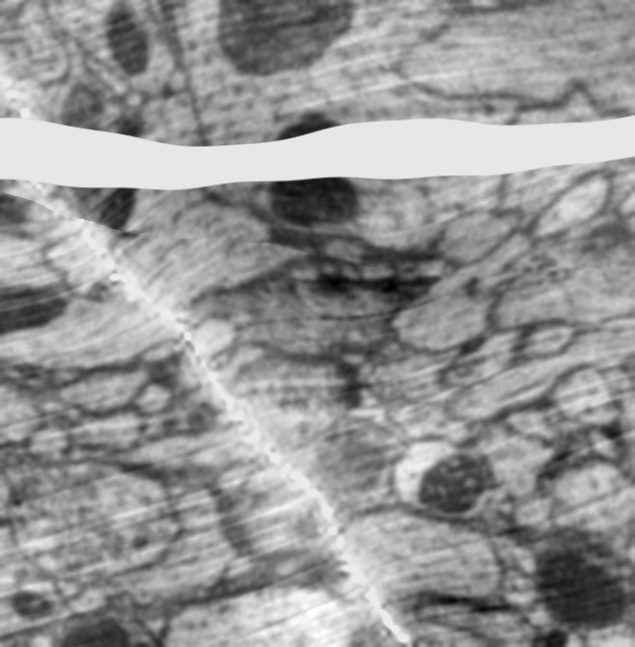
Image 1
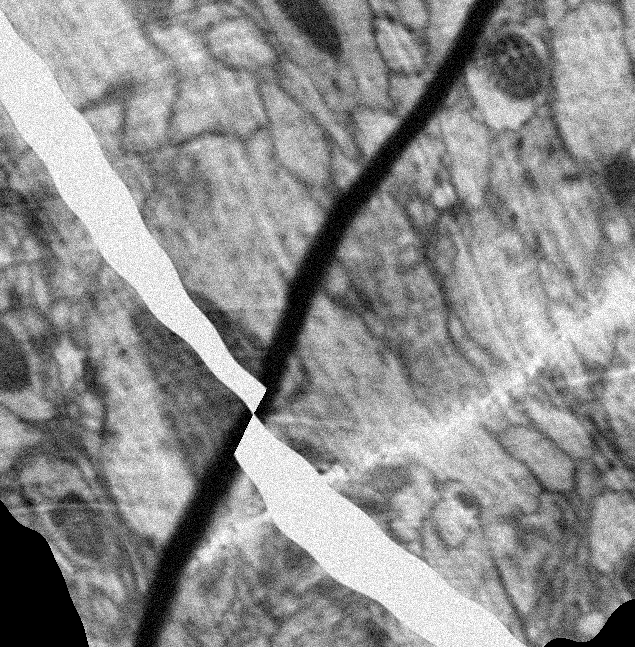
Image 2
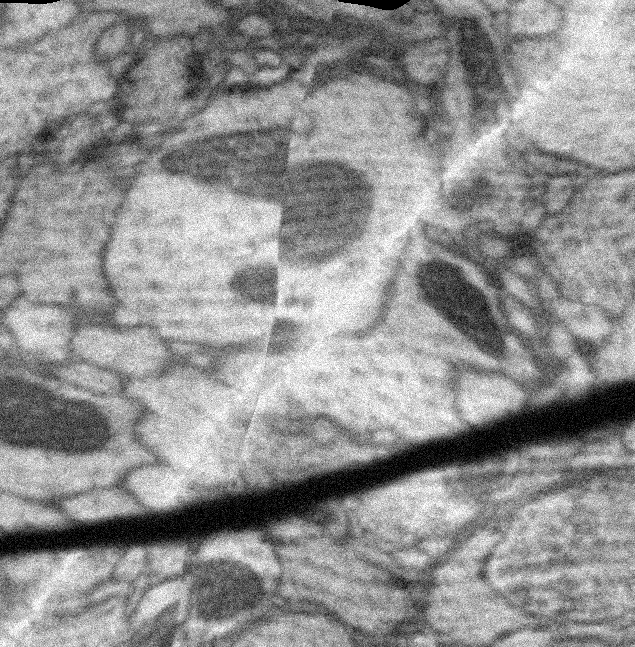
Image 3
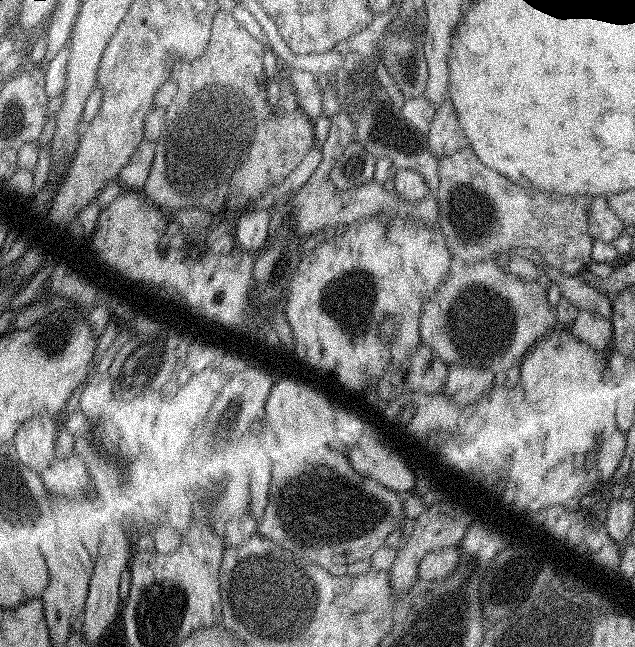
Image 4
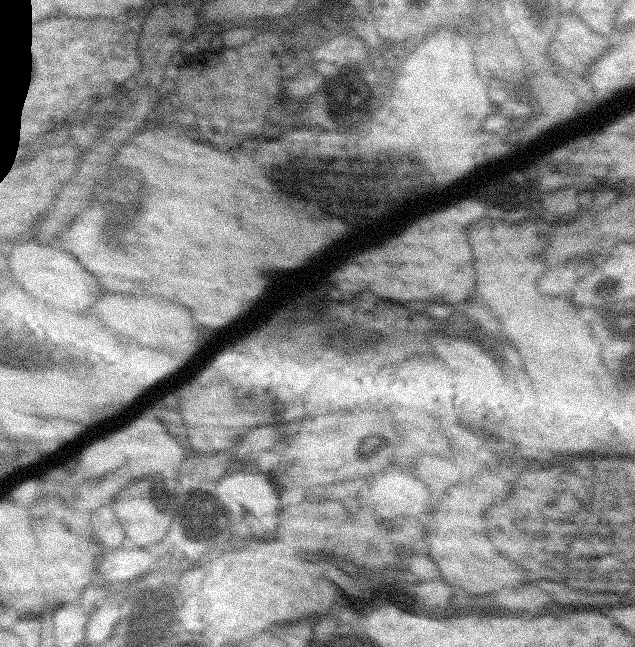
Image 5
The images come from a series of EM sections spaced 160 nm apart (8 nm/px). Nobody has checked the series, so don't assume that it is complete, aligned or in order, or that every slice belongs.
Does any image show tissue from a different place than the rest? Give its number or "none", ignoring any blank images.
4

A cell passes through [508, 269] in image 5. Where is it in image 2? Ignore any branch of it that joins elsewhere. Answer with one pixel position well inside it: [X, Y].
[552, 467]

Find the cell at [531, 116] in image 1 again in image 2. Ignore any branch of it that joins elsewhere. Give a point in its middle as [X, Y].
[211, 96]

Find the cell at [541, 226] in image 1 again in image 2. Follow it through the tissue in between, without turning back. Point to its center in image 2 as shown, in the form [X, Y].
[241, 41]

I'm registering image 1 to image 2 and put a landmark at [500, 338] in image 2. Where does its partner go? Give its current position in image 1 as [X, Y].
[255, 388]

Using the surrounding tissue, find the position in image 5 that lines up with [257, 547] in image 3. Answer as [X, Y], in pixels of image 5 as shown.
[279, 502]

